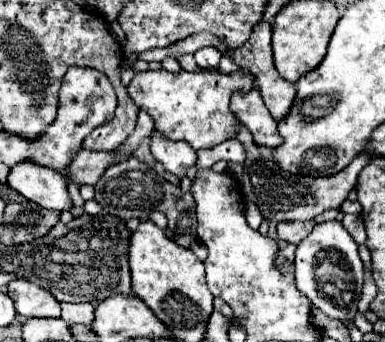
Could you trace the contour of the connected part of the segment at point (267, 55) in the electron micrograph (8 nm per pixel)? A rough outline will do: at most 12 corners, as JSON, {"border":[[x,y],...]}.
{"border":[[270,23],[228,57],[256,75],[256,87],[282,121],[294,103],[296,85],[272,63]]}

